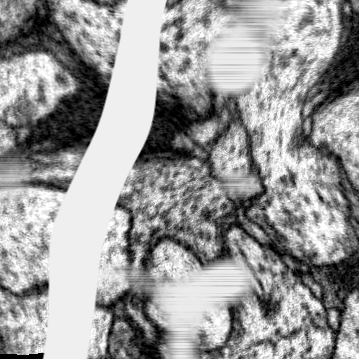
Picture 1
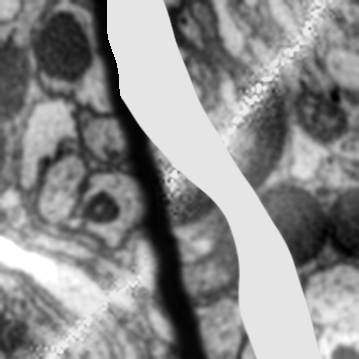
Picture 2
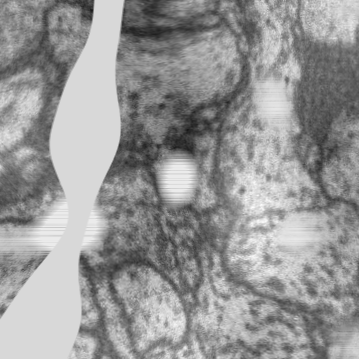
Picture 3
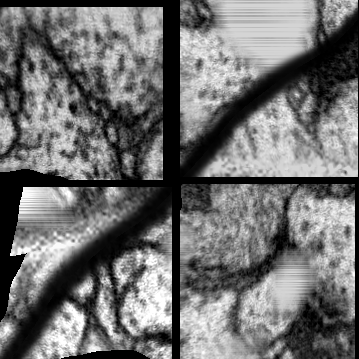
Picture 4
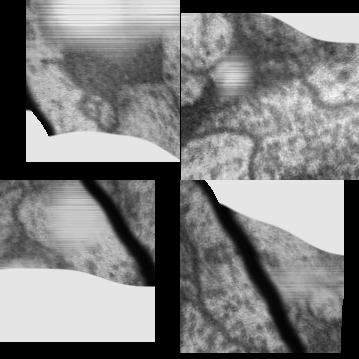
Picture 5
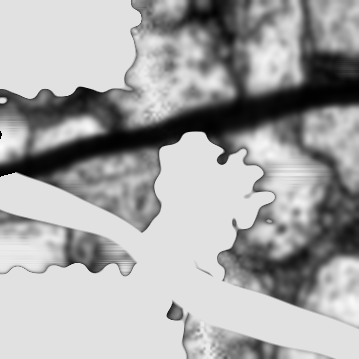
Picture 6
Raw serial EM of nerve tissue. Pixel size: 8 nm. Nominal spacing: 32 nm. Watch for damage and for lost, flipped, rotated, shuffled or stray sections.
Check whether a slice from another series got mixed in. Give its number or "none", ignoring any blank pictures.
2

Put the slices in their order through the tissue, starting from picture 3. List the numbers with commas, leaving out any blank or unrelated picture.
3, 5, 4, 6, 1

